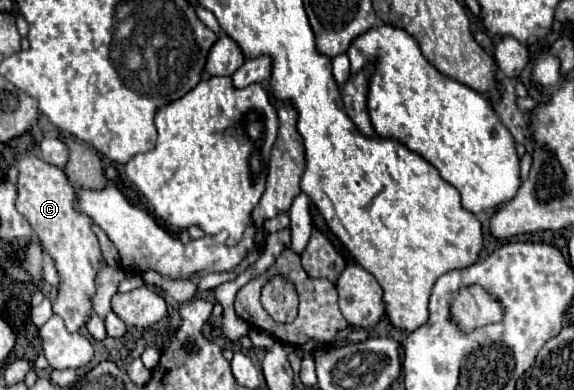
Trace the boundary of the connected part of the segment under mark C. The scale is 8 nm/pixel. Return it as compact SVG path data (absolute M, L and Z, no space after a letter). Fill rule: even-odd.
M27 155L19 161L17 167L17 211L29 221L31 229L37 233L41 245L51 255L59 275L59 285L53 299L53 313L63 317L69 333L77 333L93 313L95 277L103 267L99 241L91 231L91 219L73 209L75 191L61 169L45 163L37 155Z

